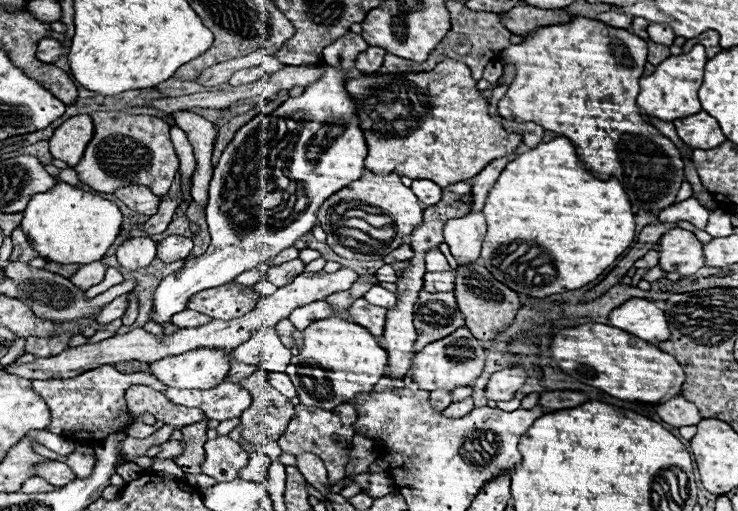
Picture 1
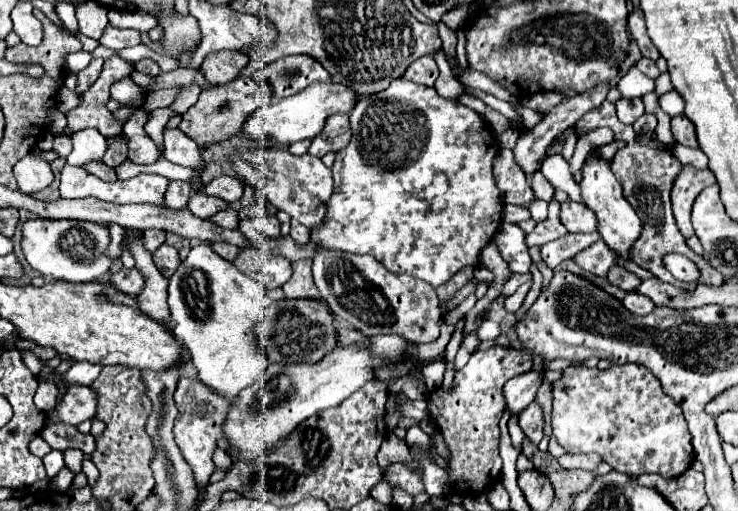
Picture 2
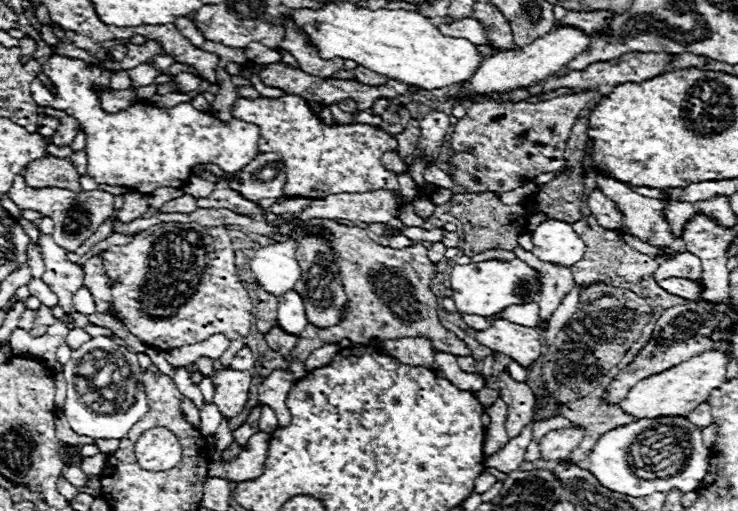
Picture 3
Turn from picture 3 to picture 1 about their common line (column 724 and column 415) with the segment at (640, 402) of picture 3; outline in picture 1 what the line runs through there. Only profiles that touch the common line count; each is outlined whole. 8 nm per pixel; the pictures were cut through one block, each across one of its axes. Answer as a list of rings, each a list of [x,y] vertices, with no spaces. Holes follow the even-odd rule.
[[[462,326],[456,332],[452,332],[450,336],[428,344],[422,352],[416,352],[410,370],[414,372],[414,382],[422,390],[428,390],[428,392],[438,390],[438,388],[454,390],[458,386],[472,384],[482,374],[484,362],[486,362],[486,354],[484,354],[480,340],[476,340],[472,336],[472,332],[466,326]]]

